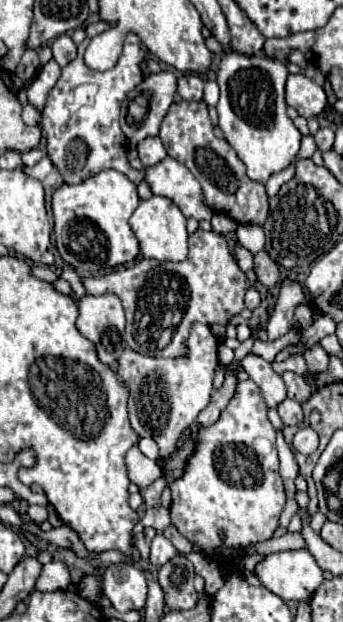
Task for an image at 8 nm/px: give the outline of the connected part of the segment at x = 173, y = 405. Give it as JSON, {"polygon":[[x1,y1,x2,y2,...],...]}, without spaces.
{"polygon":[[193,323,189,337,185,339,187,353,183,357,157,359,141,355,133,349,125,349,119,357,119,375,129,387,129,421,137,435,151,437,159,445,159,455,169,457,183,431,197,421,197,415,209,405,211,383,217,359,217,339,209,325]]}

